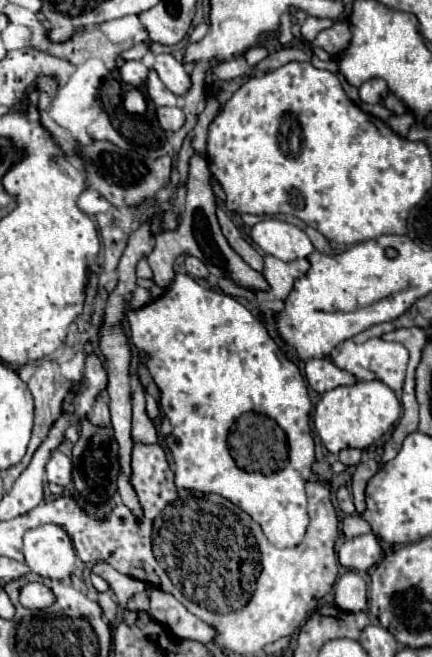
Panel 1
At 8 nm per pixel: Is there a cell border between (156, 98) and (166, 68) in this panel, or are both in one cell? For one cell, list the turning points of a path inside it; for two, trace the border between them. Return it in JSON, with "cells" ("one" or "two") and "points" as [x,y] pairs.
{"cells":"two","points":[[151,68],[157,72],[161,82],[180,99]]}

